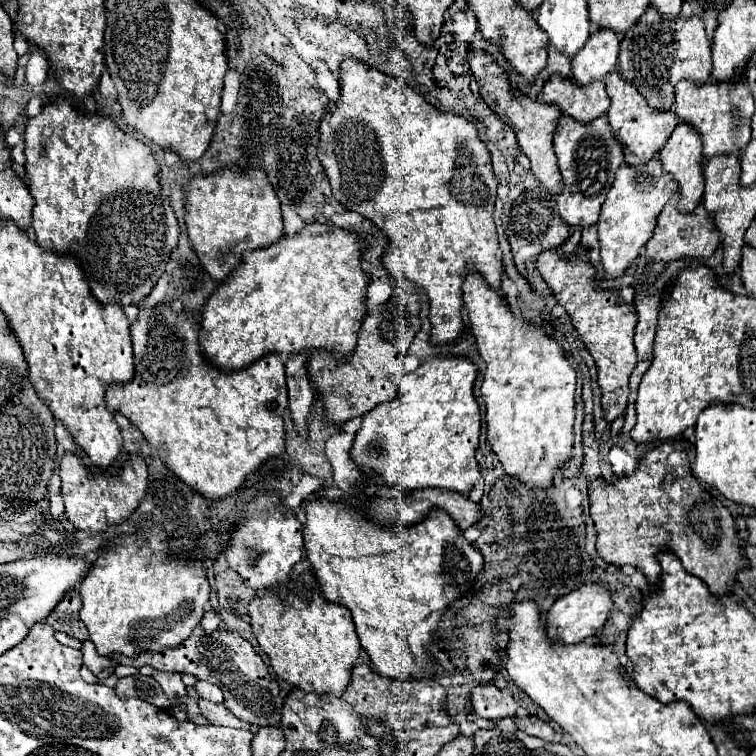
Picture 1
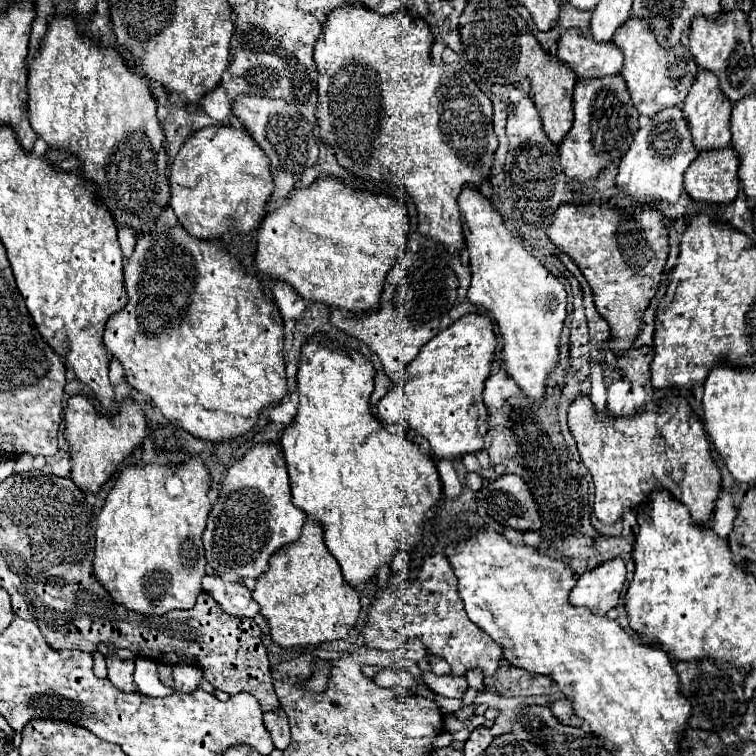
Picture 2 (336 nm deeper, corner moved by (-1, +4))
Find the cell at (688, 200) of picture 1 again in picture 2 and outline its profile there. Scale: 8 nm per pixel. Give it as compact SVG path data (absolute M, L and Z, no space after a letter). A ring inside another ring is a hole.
M699 71L697 79L695 79L685 103L683 103L683 115L687 119L687 125L689 125L689 131L693 137L693 147L697 151L711 151L711 149L729 147L731 107L733 107L733 103L729 103L729 99L721 93L721 89L717 85L717 77L709 71Z

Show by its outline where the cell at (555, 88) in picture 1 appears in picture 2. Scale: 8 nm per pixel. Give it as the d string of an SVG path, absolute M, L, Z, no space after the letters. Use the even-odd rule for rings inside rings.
M569 29L561 35L555 57L569 65L579 79L619 75L623 67L623 53L611 41L597 43L577 29Z

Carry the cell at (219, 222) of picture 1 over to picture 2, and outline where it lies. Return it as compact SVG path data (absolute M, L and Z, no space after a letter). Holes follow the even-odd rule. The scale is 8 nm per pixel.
M205 127L193 133L171 165L171 201L183 229L197 239L225 239L257 229L273 195L269 159L243 129Z

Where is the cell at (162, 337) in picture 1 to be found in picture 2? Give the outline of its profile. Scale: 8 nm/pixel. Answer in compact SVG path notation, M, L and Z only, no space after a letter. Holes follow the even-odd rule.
M179 225L173 229L161 227L151 235L143 235L135 245L133 257L125 265L125 289L127 289L129 303L125 305L125 309L121 309L113 317L109 317L109 323L107 323L105 335L103 335L105 349L109 351L109 355L113 359L117 359L123 365L127 383L133 389L137 389L139 393L151 397L155 407L159 407L159 411L167 419L177 421L177 425L181 425L181 429L185 429L187 433L193 433L193 437L201 437L201 439L213 441L213 443L223 443L223 441L235 439L237 435L249 433L259 421L259 411L269 407L271 403L275 403L275 401L279 403L283 399L283 395L287 393L287 377L285 377L285 359L283 359L283 319L279 315L279 309L277 309L275 301L265 295L259 279L255 275L247 275L243 271L243 267L239 265L239 261L235 257L231 257L227 251L223 251L217 243L193 239Z

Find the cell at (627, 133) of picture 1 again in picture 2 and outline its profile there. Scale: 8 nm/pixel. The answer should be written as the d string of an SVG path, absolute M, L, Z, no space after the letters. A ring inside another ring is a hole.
M631 17L625 25L621 25L617 29L617 33L613 35L613 43L625 55L621 77L627 83L631 101L633 101L635 109L639 111L639 115L655 117L657 111L661 111L665 107L675 107L687 97L687 93L695 81L695 75L697 75L697 63L693 61L693 57L685 45L679 43L673 49L665 51L655 41L655 35L649 33L647 23L643 19L635 19L635 17Z

